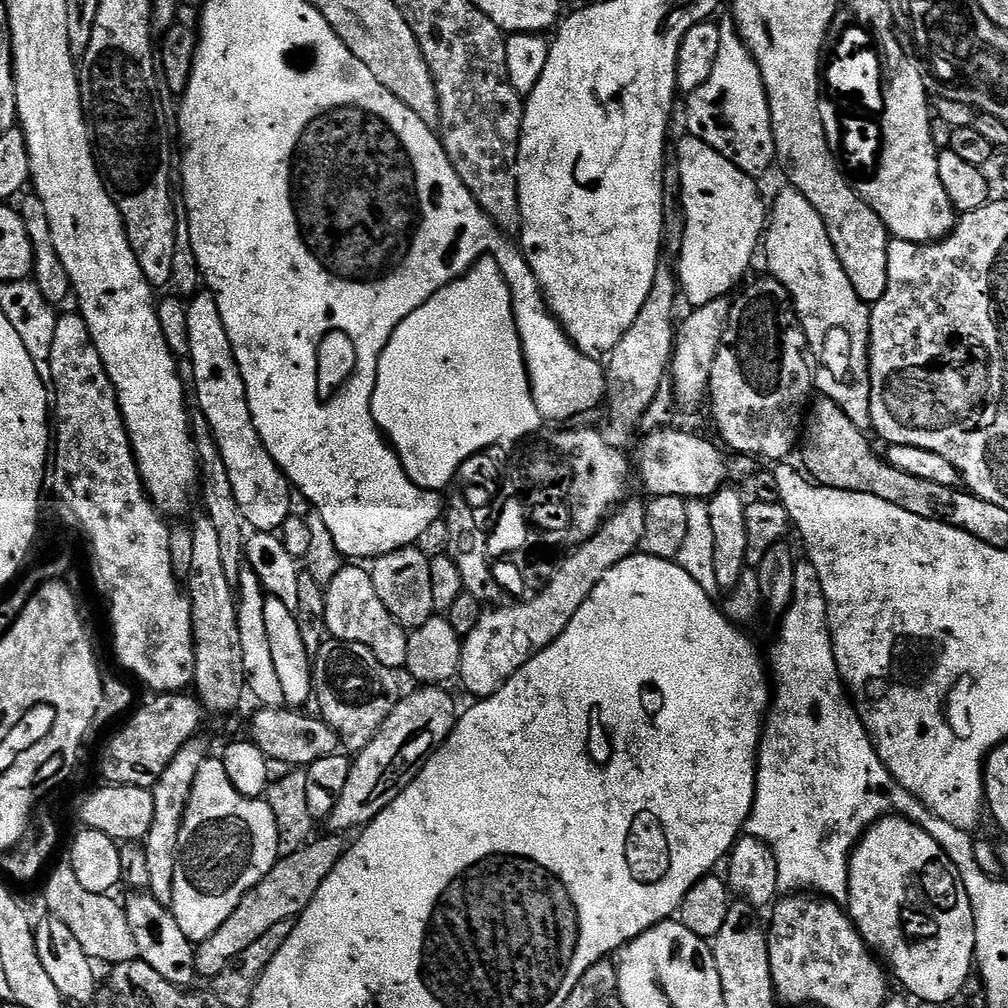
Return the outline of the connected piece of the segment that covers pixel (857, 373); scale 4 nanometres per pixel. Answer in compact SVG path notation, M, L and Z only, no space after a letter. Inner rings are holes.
M784 186L784 189L776 196L776 201L770 204L770 223L766 228L766 235L762 240L762 252L768 255L768 268L771 279L782 282L782 286L786 286L786 290L792 295L792 304L796 307L796 316L800 319L800 325L804 327L804 337L808 340L808 352L814 361L814 388L821 396L830 398L834 403L839 405L841 410L845 412L864 412L864 424L868 427L872 426L872 415L870 414L870 374L868 373L868 339L870 338L870 318L872 317L869 305L863 304L858 298L858 294L854 294L854 286L850 286L850 278L846 278L846 270L842 270L842 262L838 262L838 254L834 250L834 246L830 242L830 234L826 234L826 226L822 222L822 218L818 214L818 210L814 210L814 206L810 206L810 202L806 202L803 194L791 186Z

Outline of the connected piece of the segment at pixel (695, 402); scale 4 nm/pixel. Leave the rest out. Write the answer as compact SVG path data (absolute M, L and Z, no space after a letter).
M731 299L715 300L701 308L694 308L690 318L678 324L676 347L672 351L670 361L670 380L676 403L681 409L696 408L703 400L705 403L708 396L710 370L714 366L714 358L718 354L718 346L722 342L722 334L726 330L731 309Z

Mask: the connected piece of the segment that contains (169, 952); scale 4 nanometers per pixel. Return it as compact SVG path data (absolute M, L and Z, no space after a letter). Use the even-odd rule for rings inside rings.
M132 894L128 901L124 900L122 907L125 912L129 930L134 936L139 959L146 962L146 966L154 966L166 982L185 990L193 987L192 983L198 980L196 970L196 948L193 941L182 934L182 926L172 917L171 911L160 904L151 894Z

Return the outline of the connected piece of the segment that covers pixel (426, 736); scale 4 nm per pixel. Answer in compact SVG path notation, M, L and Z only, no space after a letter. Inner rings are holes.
M420 686L417 692L401 695L394 710L384 719L384 725L378 730L376 737L361 752L355 753L350 769L350 778L346 778L346 790L342 790L342 798L334 806L334 810L327 818L327 827L336 834L344 834L348 828L358 827L363 829L374 819L379 812L386 810L410 782L416 780L416 776L424 768L424 762L444 743L444 739L452 733L458 719L458 707L456 700L450 693L444 692L440 686Z

